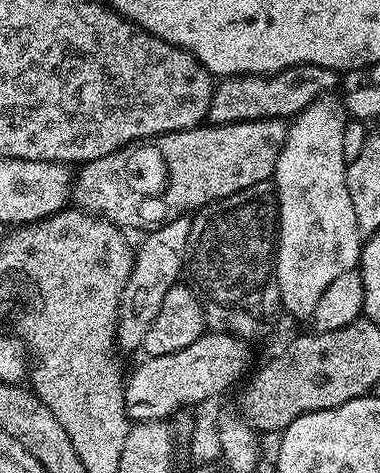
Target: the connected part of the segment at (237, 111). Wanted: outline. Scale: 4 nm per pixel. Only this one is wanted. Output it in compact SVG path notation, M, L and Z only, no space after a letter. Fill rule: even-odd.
M300 64L274 76L226 76L214 87L207 117L210 125L238 124L252 120L283 120L296 118L320 96L336 93L339 74L333 68Z

